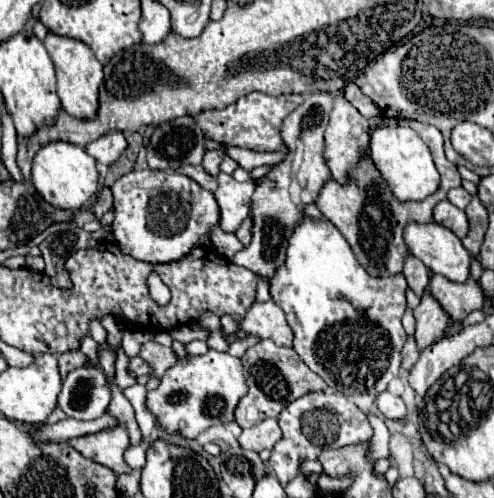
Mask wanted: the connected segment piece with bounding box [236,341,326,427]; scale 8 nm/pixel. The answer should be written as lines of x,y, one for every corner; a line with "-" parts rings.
258,341
256,345
248,347
242,357
242,365
248,381
248,395
236,407
236,423
240,427
252,427
266,417
278,417
288,403
304,397
306,393
326,389
322,377
316,377
316,373
312,373
304,361
300,361
294,349
280,347
274,341

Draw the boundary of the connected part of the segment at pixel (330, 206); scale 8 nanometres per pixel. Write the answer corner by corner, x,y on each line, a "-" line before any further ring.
410,121
410,127
422,137
422,141
430,147
430,153
434,157
434,163
440,165
442,171
442,185
436,193
426,197
424,201
408,201
398,203
392,193
388,193
388,185
380,181
380,175
376,173
376,167
372,165
370,157
364,155
364,161
360,161
356,173
352,173
352,181
348,185
336,185
336,181
328,181
324,185
316,205
322,211
324,219
330,221
350,243
358,263
372,275
372,277
392,277
402,273
404,261
406,261
406,241
404,241
404,227
408,223
430,223
432,221
432,209
438,201
442,201
450,187
460,185
460,175
456,171
456,165
450,163
444,157
442,149
442,133
434,125

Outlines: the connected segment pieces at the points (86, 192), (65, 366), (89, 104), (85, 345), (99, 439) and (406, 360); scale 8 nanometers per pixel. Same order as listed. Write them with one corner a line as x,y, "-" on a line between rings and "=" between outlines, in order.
52,141
46,147
42,147
32,165
32,183
36,191
54,207
58,209
80,209
86,205
96,193
98,193
98,169
94,157
90,157
84,147
64,143
64,141
=
68,351
68,353
58,355
58,369
60,369
62,377
66,377
70,371
74,371
82,365
84,365
84,355
80,351
=
48,33
44,39
46,51
54,61
56,67
56,77
58,77
58,97
62,101
62,109
76,117
76,119
94,119
98,113
98,87
104,79
102,75
102,65
90,51
90,47
82,41
70,39
70,37
60,37
=
88,335
84,337
84,341
80,343
80,351
86,355
86,367
98,365
98,355
100,355
100,345
=
122,425
116,429
108,429
104,433
78,437
68,445
74,447
80,455
100,465
106,465
116,473
132,473
130,465
124,461
124,453
130,447
130,441
128,441
128,431
=
408,337
406,345
404,345
404,349
402,349
402,369
410,371
410,369
416,365
418,355
420,355
420,351
416,349
416,341
414,341
414,337

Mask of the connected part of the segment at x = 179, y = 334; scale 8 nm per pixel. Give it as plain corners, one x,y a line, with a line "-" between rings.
182,325
182,327
178,327
178,329
173,329
171,331
173,339
183,344
189,343
193,340
206,341
209,335
210,332
206,329
203,329
202,331
192,331
187,325

